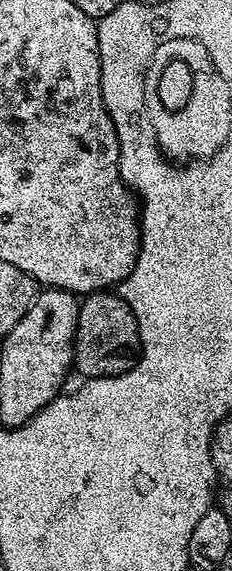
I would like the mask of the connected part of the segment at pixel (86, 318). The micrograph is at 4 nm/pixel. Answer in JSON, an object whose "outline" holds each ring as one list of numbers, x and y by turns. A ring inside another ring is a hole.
{"outline":[[101,291,87,294,80,301,80,314,76,324,76,343,74,346,74,369,81,373,81,378,116,377,136,364,140,355,140,336,138,323,134,315,119,295,112,291]]}

